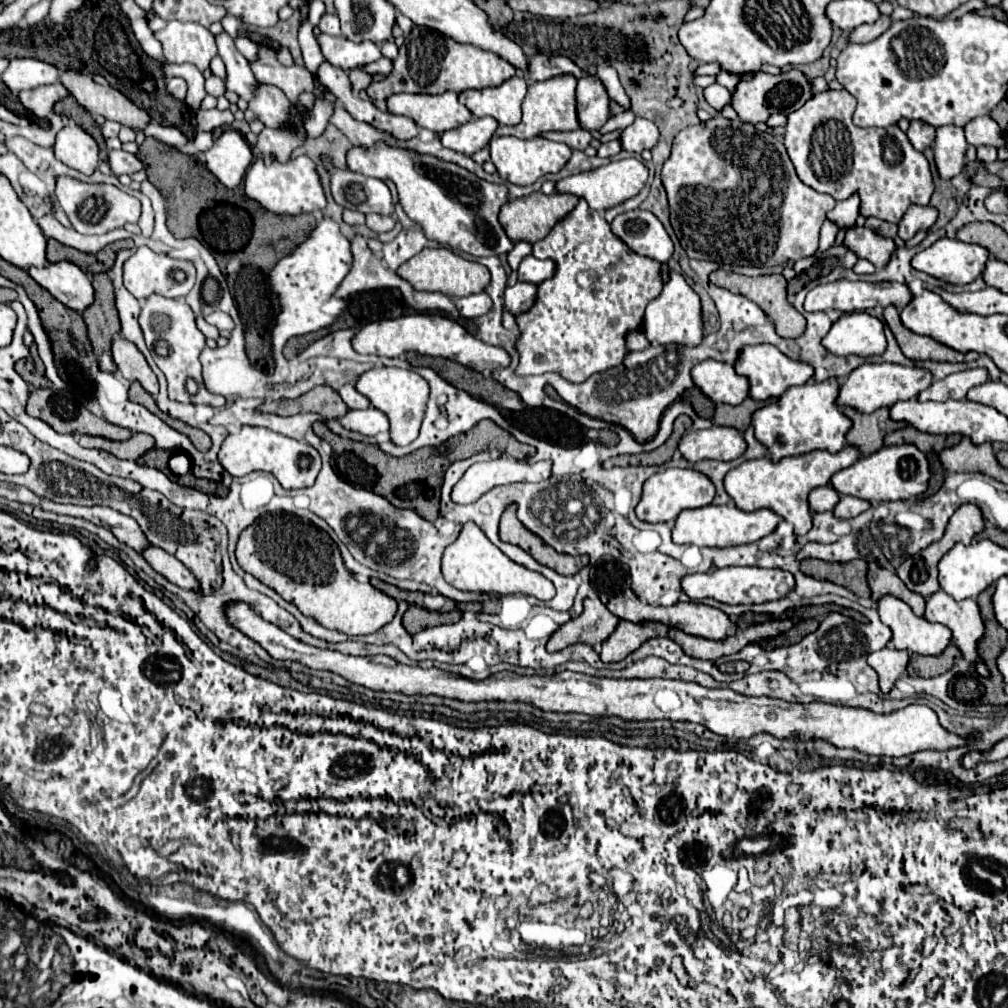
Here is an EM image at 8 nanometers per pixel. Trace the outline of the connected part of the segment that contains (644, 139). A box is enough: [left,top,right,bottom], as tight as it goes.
[620,118,658,154]

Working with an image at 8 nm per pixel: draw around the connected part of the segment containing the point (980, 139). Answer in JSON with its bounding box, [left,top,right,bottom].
[964,116,1006,146]

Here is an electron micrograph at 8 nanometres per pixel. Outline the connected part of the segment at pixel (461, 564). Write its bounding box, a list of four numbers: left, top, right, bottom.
[442,522,556,600]

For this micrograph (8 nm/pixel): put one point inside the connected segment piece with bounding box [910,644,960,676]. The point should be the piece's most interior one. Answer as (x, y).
(924, 665)

